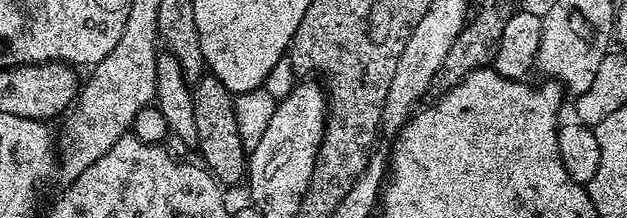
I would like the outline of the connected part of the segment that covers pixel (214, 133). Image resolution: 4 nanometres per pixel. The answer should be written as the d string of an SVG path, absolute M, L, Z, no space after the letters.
M210 73L202 75L191 84L194 101L195 144L200 147L201 160L205 168L223 186L243 180L247 172L247 150L238 133L235 98L222 81Z

